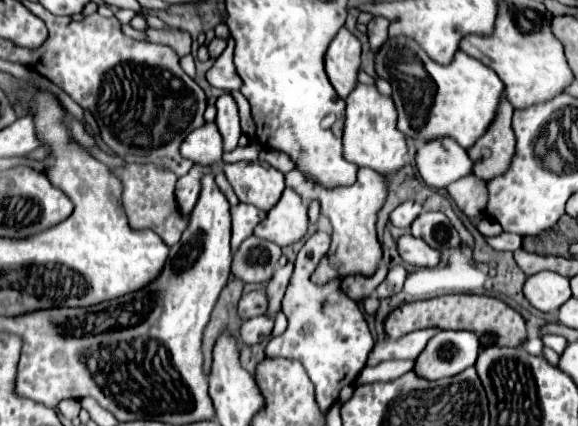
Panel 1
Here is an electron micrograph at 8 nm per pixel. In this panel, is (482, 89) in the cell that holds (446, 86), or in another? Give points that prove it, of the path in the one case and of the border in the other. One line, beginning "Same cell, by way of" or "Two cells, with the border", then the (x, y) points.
Same cell, by way of (464, 85)

